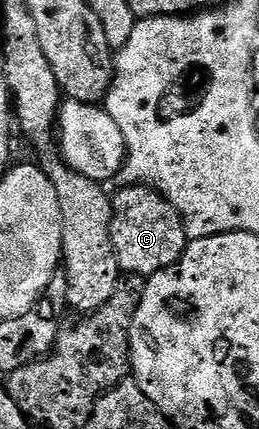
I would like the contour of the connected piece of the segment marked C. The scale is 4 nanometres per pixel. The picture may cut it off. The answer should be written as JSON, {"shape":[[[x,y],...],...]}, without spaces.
{"shape":[[[121,186],[111,195],[111,206],[112,206],[112,219],[110,220],[110,236],[112,237],[112,255],[116,257],[118,264],[120,265],[121,271],[125,275],[129,274],[139,274],[141,276],[147,276],[158,272],[162,268],[170,268],[177,260],[184,254],[184,249],[187,248],[189,244],[189,236],[184,227],[184,220],[180,217],[179,212],[174,209],[170,203],[167,202],[156,190],[151,190],[149,186]]]}

